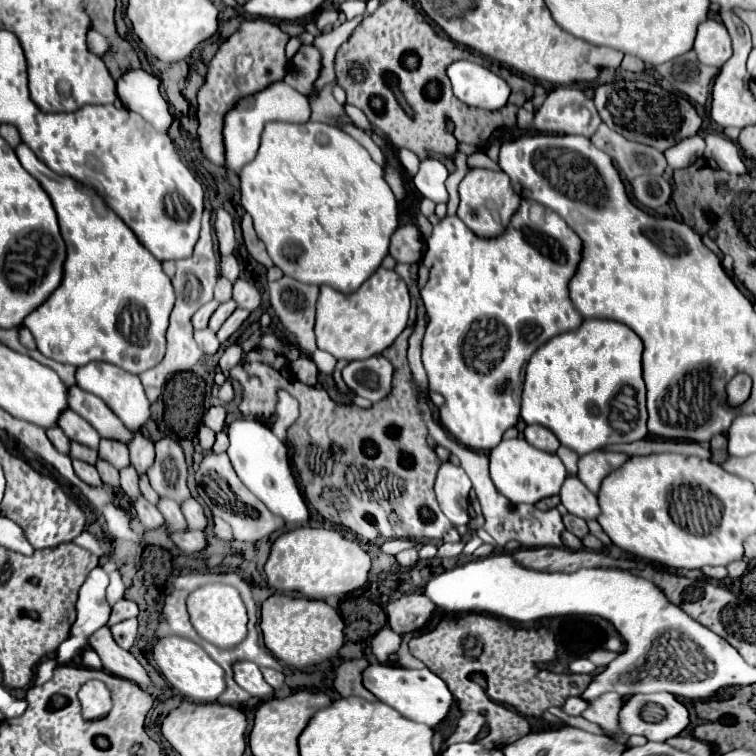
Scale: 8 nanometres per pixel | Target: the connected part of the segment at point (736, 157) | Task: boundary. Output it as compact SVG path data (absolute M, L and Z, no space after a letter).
M710 131L705 138L704 158L716 160L716 164L730 174L746 174L750 172L738 152L738 146L721 132Z

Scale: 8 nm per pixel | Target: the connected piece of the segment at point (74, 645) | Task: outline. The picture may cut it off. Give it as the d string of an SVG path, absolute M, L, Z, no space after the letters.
M96 566L88 574L86 582L80 586L76 602L78 618L70 630L70 638L62 642L58 648L60 664L72 662L72 658L86 646L88 636L108 624L110 606L106 602L106 586L108 586L108 574L100 566Z

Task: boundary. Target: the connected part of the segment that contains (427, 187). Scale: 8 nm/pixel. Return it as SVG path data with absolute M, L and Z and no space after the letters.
M430 158L420 162L420 170L414 176L414 186L422 196L440 204L440 202L448 202L448 192L444 188L446 178L448 178L448 170L444 168L444 164L438 158Z

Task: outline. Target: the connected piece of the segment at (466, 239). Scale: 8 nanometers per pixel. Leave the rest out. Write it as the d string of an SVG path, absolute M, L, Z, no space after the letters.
M522 198L520 208L516 210L516 214L512 216L510 224L506 226L506 230L496 236L496 238L480 238L476 236L458 216L446 216L444 220L440 220L434 230L432 236L426 240L426 252L422 256L422 260L418 262L418 286L422 290L422 300L426 304L426 312L428 312L428 326L426 326L426 334L424 334L424 342L422 342L422 362L428 374L428 388L442 394L444 396L444 406L440 408L440 424L464 446L472 448L472 450L492 450L494 446L498 446L498 442L502 440L502 434L516 426L518 418L520 418L520 394L522 394L522 374L524 374L524 364L530 360L530 356L552 336L558 336L562 332L570 332L576 330L578 324L582 322L582 316L576 312L576 308L570 302L568 296L568 280L572 276L572 272L578 266L580 260L580 252L582 252L582 242L578 240L578 236L572 232L572 228L552 210L542 208L540 206L540 214L532 214L536 206L532 204L532 200Z

